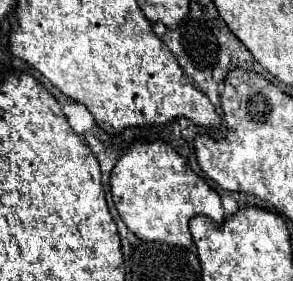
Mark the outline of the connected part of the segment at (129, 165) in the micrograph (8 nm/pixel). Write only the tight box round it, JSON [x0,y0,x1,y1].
[110,140,224,248]

